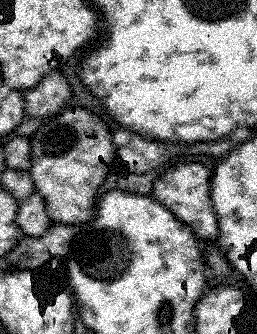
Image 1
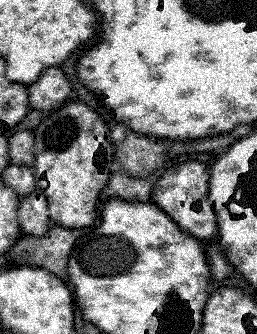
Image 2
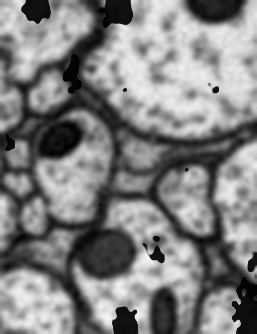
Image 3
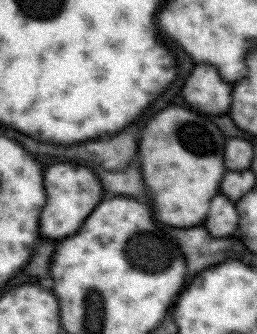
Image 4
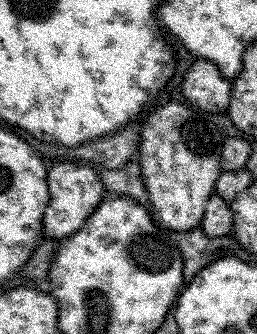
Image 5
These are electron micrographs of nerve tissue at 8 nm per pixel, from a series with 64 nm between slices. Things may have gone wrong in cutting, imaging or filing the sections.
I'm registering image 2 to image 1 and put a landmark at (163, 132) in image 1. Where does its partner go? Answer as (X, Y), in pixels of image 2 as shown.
(161, 130)

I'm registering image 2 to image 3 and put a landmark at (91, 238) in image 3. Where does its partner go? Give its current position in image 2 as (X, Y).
(91, 241)

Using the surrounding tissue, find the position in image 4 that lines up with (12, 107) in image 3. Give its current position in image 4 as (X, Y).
(244, 107)

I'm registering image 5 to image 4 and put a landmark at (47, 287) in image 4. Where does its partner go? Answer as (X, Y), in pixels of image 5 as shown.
(44, 290)

